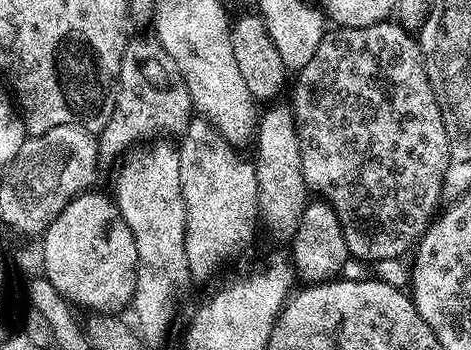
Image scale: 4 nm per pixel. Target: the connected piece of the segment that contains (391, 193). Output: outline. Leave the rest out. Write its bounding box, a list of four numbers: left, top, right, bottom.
[290,21,450,265]

